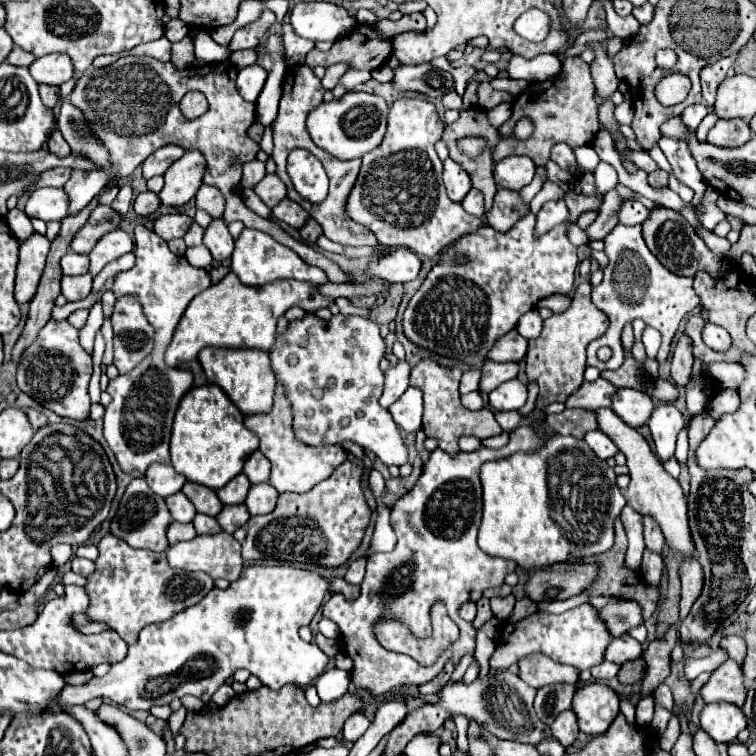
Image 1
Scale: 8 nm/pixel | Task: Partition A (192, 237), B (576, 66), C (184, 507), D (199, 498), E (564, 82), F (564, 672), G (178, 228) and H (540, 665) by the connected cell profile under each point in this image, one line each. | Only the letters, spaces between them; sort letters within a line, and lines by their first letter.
A
B E
C
D
F H
G

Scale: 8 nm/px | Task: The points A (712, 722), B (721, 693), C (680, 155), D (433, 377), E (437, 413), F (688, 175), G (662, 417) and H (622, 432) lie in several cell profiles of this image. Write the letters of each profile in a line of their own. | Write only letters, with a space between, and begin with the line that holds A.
A
B
C F
D E
G
H

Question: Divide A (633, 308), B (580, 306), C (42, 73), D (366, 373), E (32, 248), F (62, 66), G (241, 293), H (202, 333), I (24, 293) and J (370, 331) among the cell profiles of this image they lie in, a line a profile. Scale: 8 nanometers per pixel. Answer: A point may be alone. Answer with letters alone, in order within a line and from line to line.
A
B
C F
D J
E I
G H

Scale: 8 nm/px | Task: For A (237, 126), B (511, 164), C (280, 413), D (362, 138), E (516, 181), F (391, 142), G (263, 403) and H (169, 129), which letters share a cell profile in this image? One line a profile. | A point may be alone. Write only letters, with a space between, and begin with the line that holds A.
A H
B E
C
D
F
G

